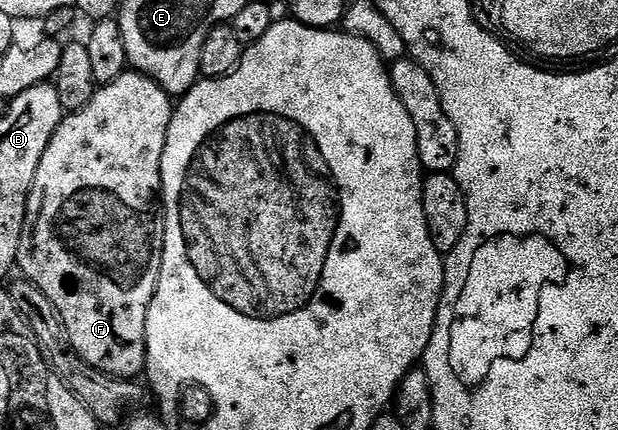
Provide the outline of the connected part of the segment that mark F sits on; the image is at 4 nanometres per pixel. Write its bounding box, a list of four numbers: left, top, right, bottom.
[17,71,176,379]

